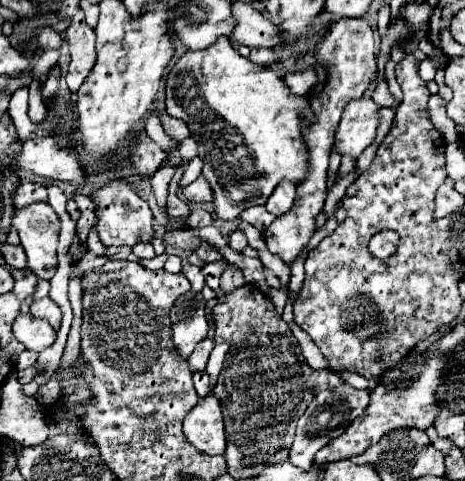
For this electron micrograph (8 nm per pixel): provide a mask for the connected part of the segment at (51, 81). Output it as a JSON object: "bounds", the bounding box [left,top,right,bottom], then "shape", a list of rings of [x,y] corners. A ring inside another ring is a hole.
{"bounds":[42,67,60,99],"shape":[[[54,67],[54,69],[50,71],[48,81],[42,85],[42,97],[44,97],[44,99],[58,93],[58,79],[60,79],[60,67]]]}

